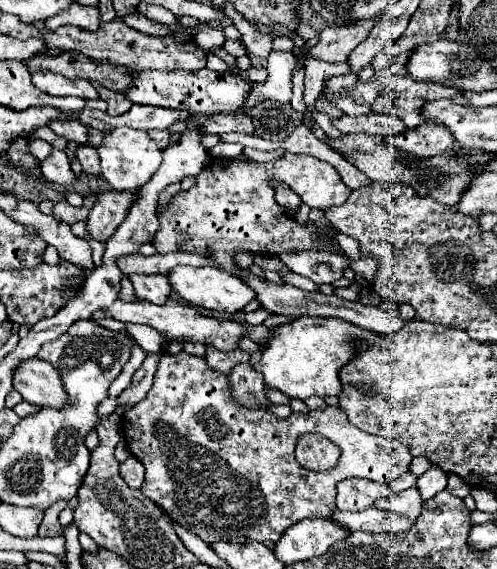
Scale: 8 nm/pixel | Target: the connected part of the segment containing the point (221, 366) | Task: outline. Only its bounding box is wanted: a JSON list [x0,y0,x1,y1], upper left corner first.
[204,346,250,374]

